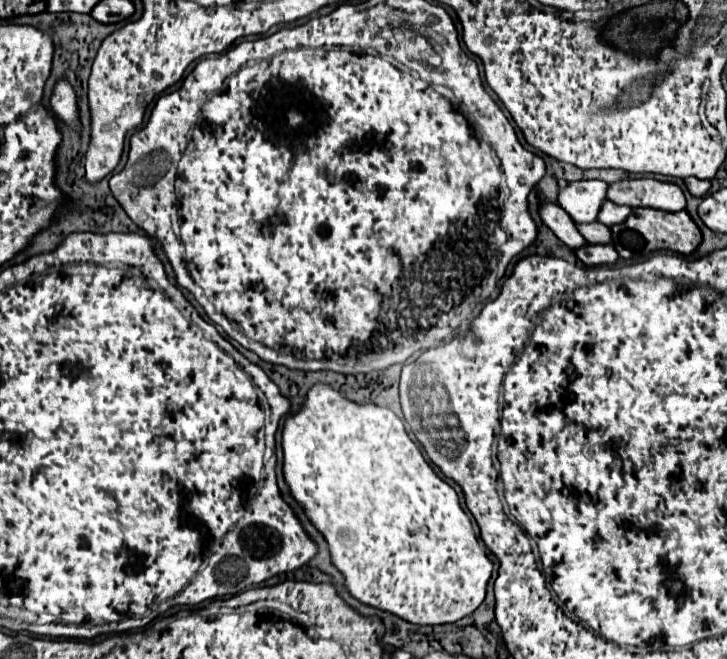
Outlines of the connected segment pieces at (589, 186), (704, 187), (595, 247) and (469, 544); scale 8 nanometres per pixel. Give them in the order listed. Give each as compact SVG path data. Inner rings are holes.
M558 180L558 206L568 212L574 222L594 222L602 200L606 200L608 184L602 180Z
M686 178L684 184L686 184L686 188L688 188L688 192L692 196L704 196L708 192L708 188L710 188L708 180L698 180L698 178Z
M584 244L574 250L578 260L582 260L586 266L600 266L600 264L614 264L618 260L618 254L614 252L612 244Z
M314 384L302 408L284 422L284 480L292 498L326 538L330 562L342 572L344 588L352 598L410 624L456 622L484 602L494 564L476 538L470 516L460 508L456 490L424 460L406 434L412 428L404 419L376 404L356 404L330 384Z

